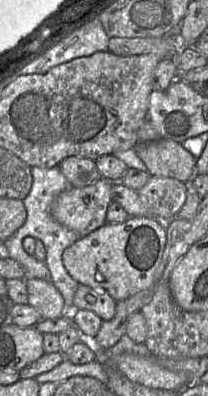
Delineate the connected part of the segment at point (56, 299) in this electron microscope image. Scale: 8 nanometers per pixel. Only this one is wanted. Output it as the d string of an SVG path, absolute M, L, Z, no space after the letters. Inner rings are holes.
M26 279L28 304L35 307L42 319L61 317L67 311L63 297L51 281L43 279Z

